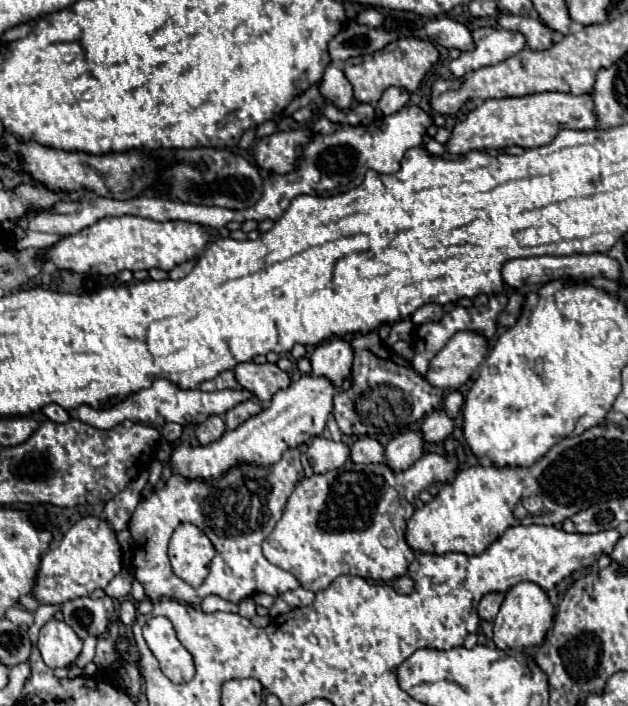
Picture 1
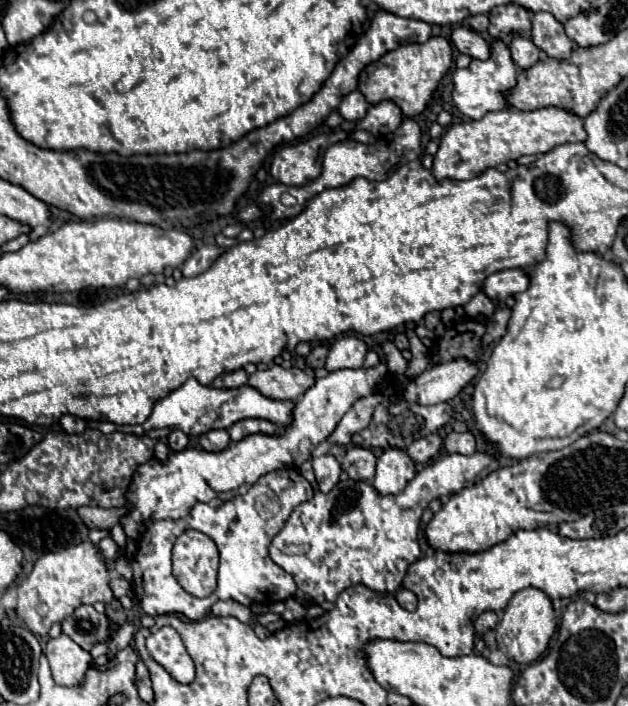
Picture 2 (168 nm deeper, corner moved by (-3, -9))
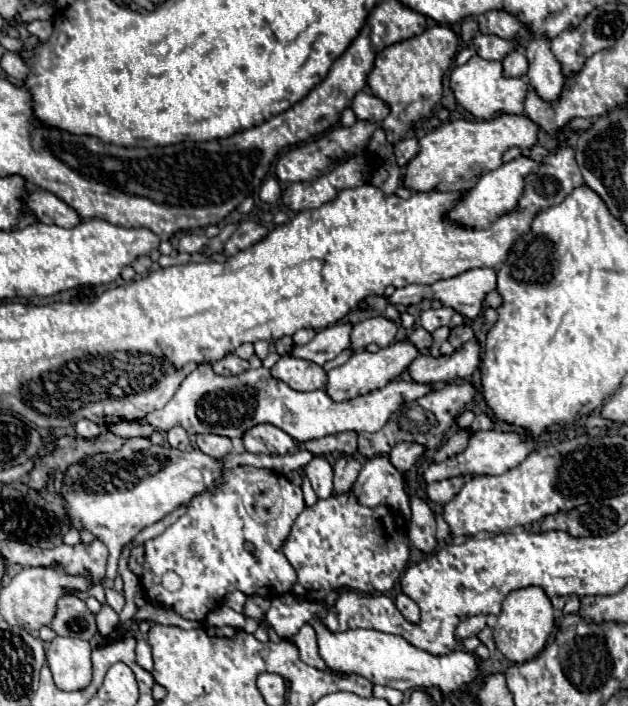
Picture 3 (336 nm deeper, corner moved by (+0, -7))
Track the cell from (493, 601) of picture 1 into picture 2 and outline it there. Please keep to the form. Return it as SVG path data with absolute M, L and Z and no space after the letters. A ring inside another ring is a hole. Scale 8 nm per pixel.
M485 611L475 619L475 631L479 635L483 635L489 629L495 629L495 625L497 625L497 613L493 613L493 611Z

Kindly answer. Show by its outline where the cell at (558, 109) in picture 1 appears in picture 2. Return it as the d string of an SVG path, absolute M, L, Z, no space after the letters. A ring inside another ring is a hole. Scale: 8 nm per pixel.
M545 107L537 111L491 111L479 121L449 125L439 141L431 173L435 179L471 179L491 167L519 159L521 155L541 155L561 143L585 139L587 131L583 129L583 119L565 109Z

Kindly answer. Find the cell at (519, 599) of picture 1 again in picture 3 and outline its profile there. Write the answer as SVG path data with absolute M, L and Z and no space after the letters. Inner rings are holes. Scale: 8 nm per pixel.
M524 587L508 593L508 597L502 603L502 613L498 615L498 623L492 629L494 631L494 643L496 649L514 663L524 663L532 657L536 657L544 645L548 635L554 629L554 609L550 599L546 597L544 589L540 587Z

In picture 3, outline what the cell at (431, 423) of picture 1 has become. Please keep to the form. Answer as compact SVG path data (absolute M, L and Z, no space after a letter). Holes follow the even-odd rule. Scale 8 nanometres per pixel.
M402 441L400 445L396 445L396 447L390 451L388 457L390 457L392 465L404 473L404 471L412 469L412 467L422 459L424 453L426 453L426 447L424 447L424 445Z

